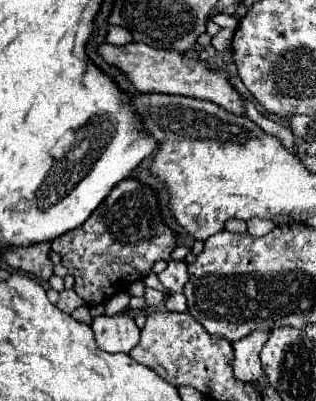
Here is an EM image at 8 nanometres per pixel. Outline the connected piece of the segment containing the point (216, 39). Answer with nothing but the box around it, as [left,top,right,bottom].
[212,28,234,54]

